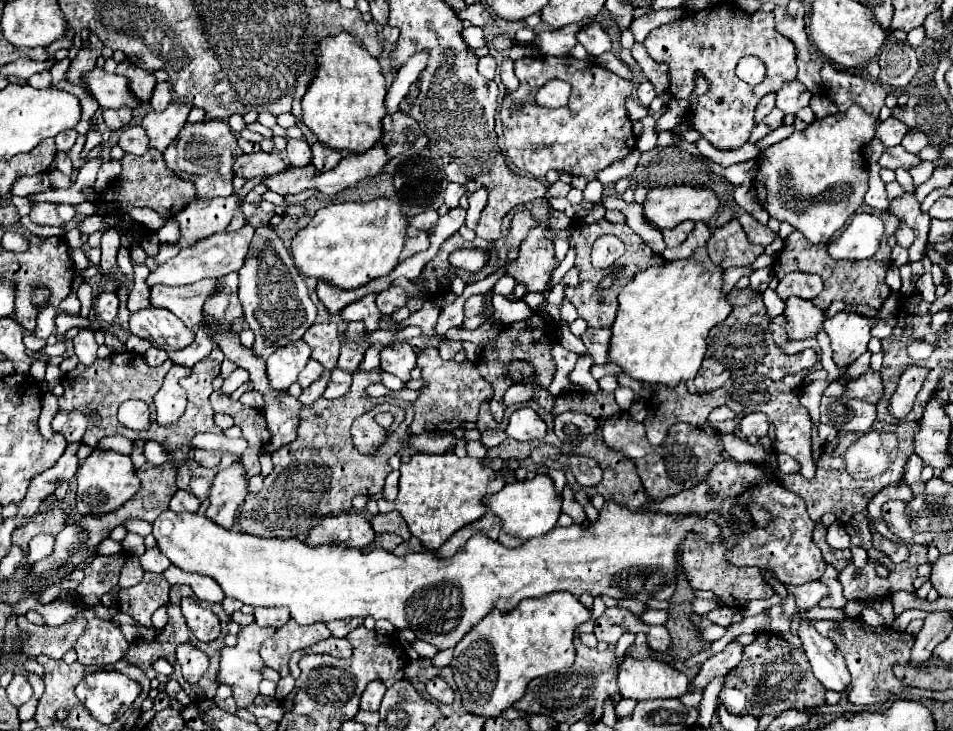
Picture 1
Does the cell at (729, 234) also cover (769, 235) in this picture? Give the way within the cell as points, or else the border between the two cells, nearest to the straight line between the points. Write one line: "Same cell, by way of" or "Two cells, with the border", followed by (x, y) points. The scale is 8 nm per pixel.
Two cells, with the border (739, 220), (741, 226), (743, 227), (743, 230), (745, 231), (745, 234), (748, 234), (747, 238), (750, 239), (751, 242), (766, 246)

